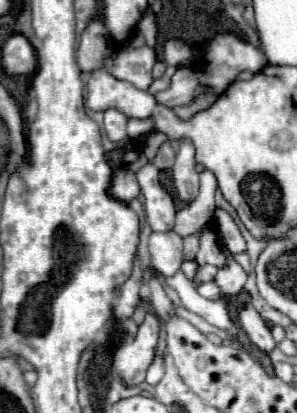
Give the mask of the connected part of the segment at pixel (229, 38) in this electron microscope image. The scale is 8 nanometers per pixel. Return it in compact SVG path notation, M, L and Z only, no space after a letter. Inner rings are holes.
M231 32L217 34L209 42L205 62L207 62L205 70L197 74L199 84L211 88L215 94L223 94L223 90L227 90L227 86L243 70L259 72L267 64L265 56L253 44L241 40Z

